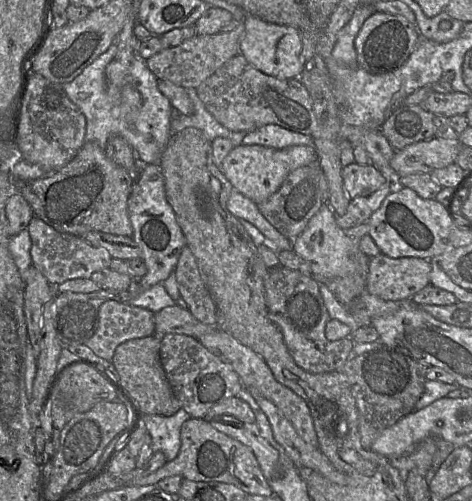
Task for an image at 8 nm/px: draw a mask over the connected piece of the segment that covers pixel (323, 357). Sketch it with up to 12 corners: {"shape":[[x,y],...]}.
{"shape":[[270,268],[265,300],[289,353],[312,374],[340,369],[352,338],[330,341],[314,278]]}

